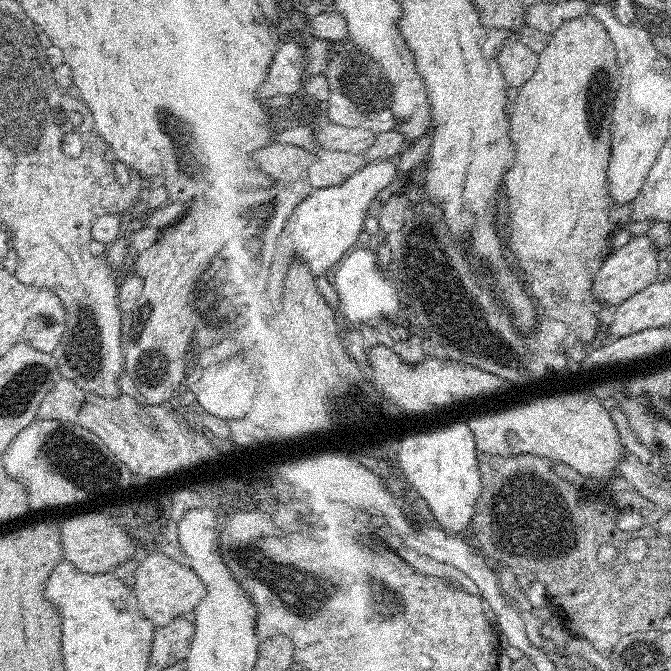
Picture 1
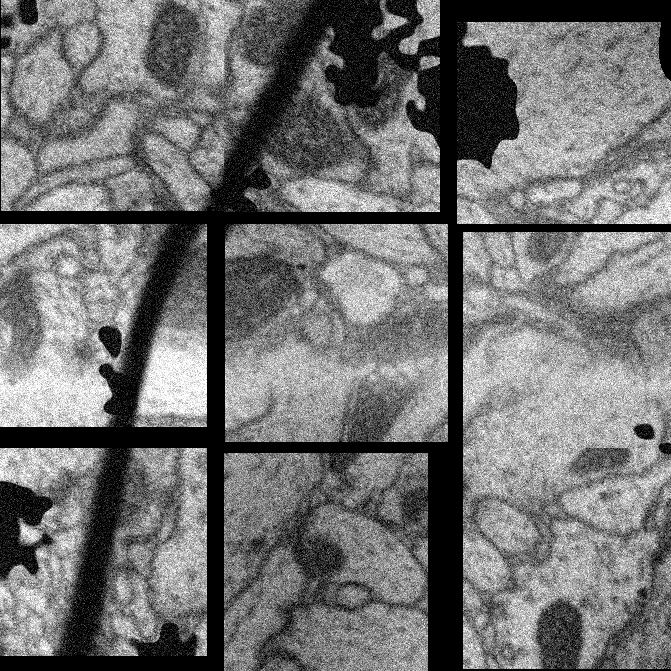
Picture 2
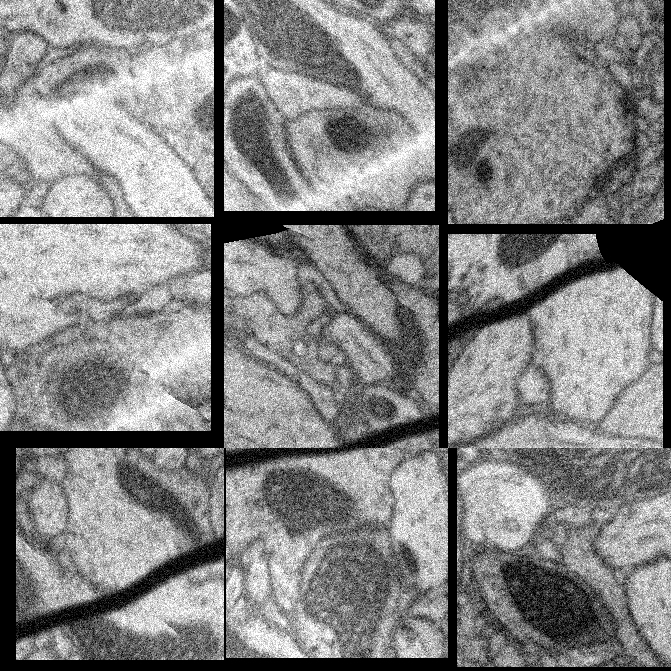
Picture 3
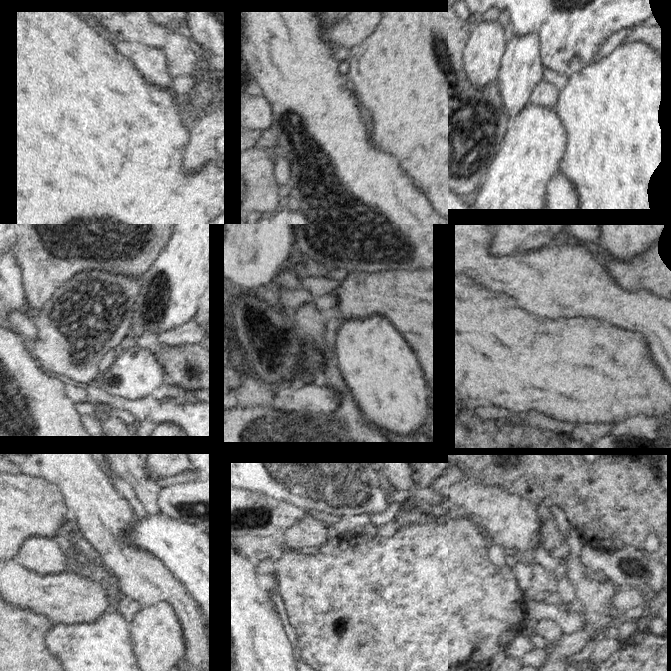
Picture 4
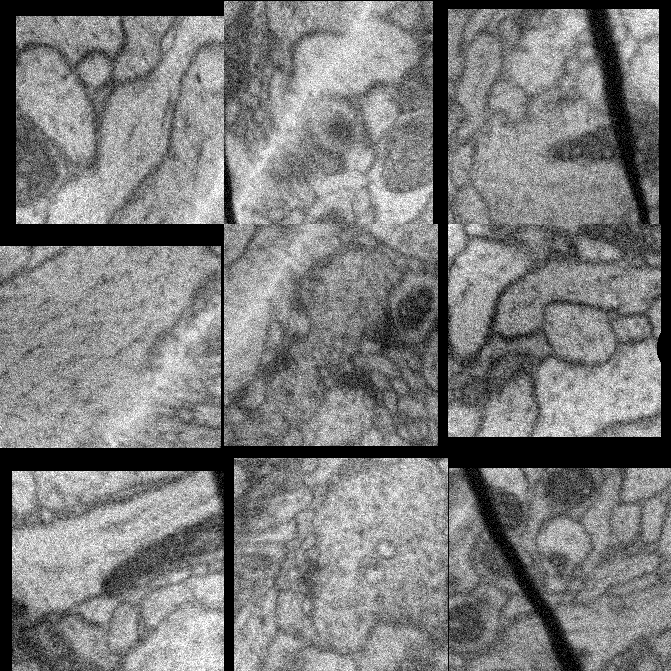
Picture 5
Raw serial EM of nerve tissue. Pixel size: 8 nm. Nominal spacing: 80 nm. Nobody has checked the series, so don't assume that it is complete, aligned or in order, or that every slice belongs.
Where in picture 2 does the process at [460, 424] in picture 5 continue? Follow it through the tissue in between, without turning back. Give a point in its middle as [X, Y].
[81, 42]

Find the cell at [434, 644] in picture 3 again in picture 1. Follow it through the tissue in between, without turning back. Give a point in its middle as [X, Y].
[227, 391]

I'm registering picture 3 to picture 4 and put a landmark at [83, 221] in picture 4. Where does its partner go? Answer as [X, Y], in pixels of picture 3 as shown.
[283, 482]

